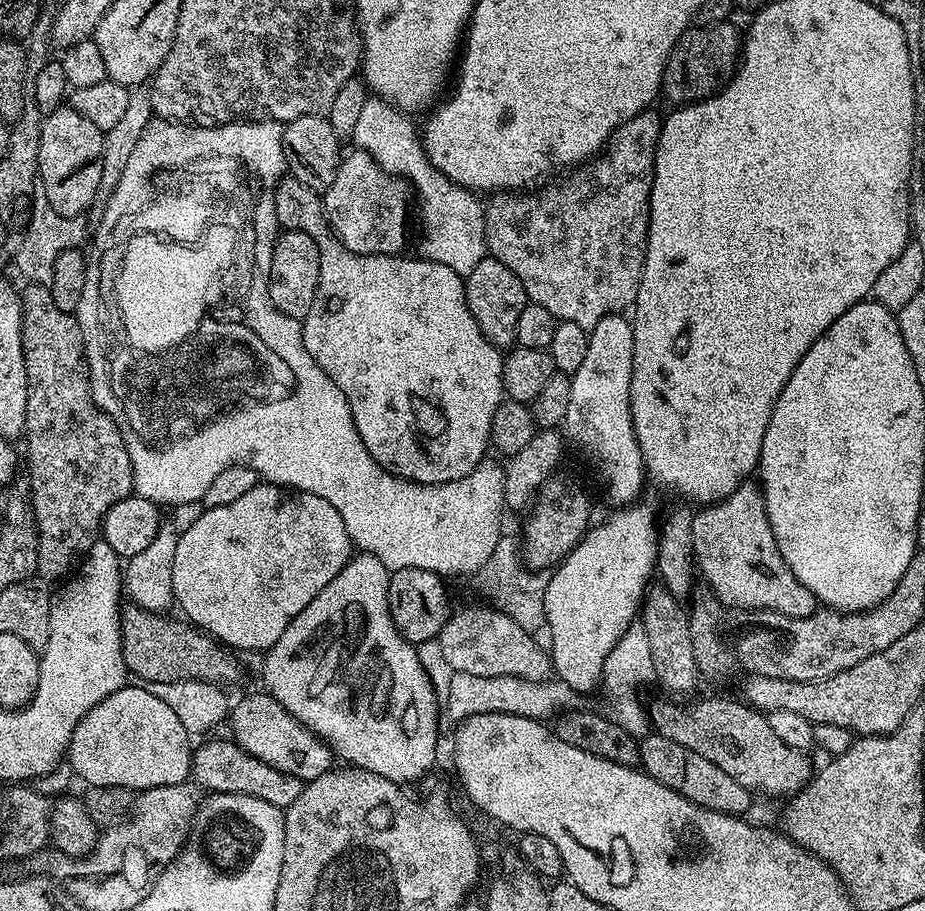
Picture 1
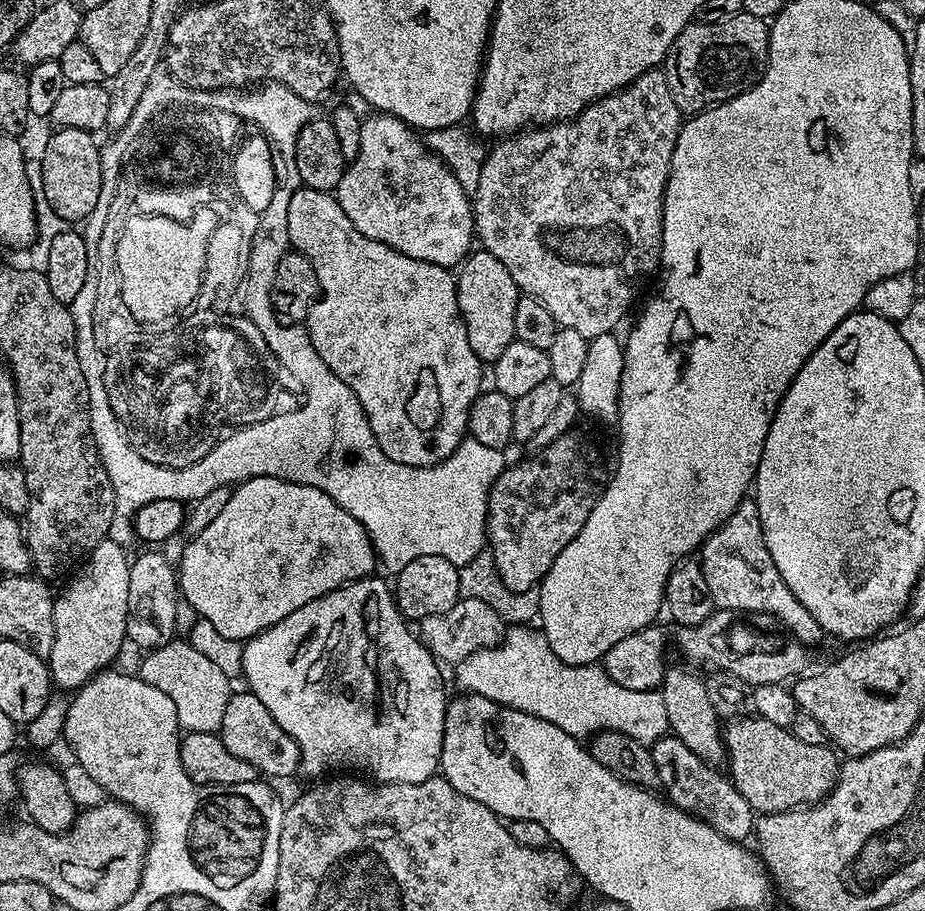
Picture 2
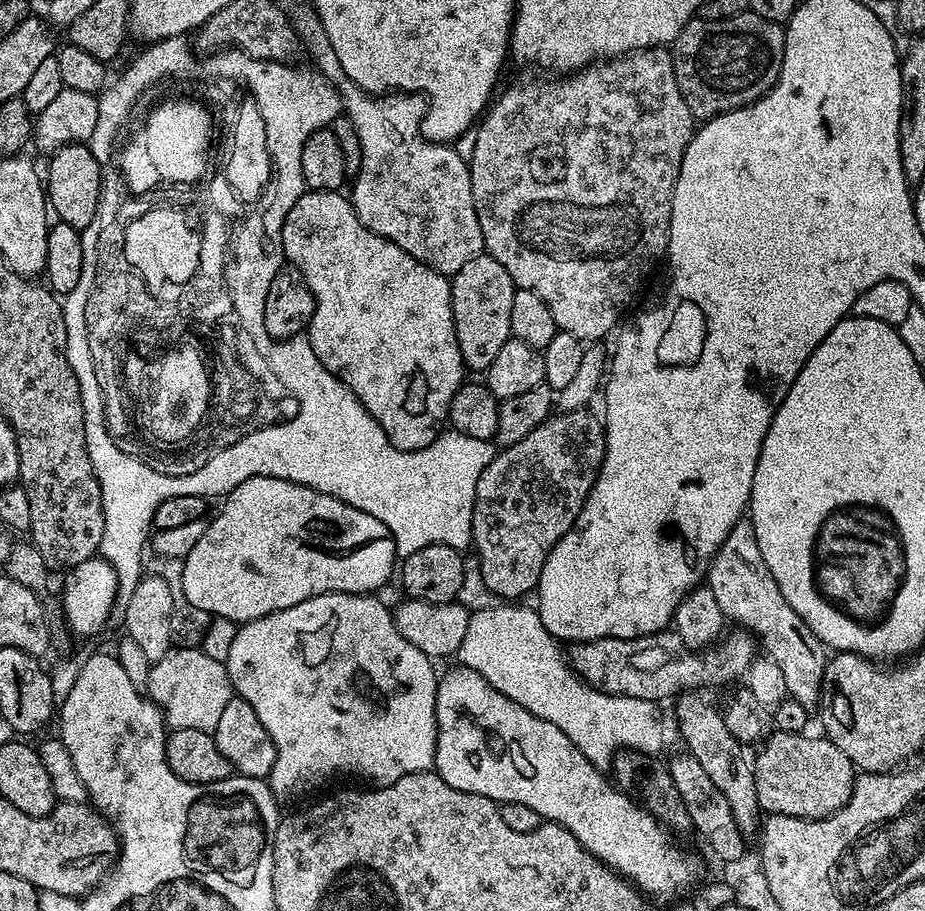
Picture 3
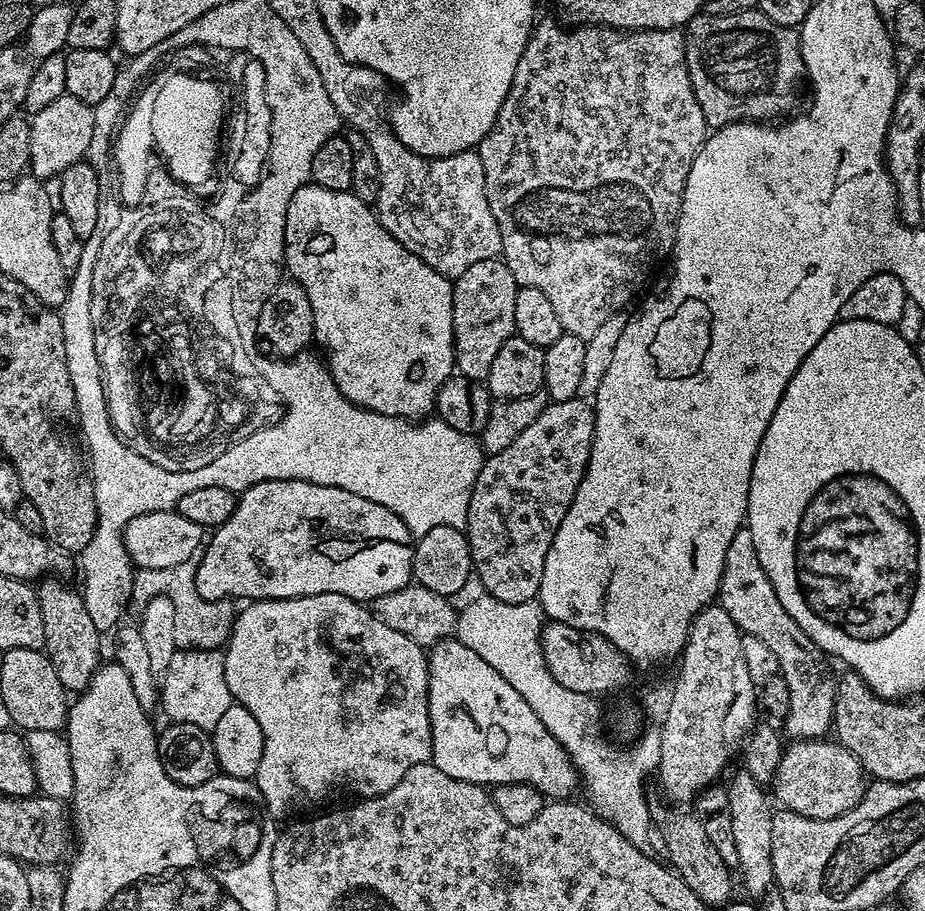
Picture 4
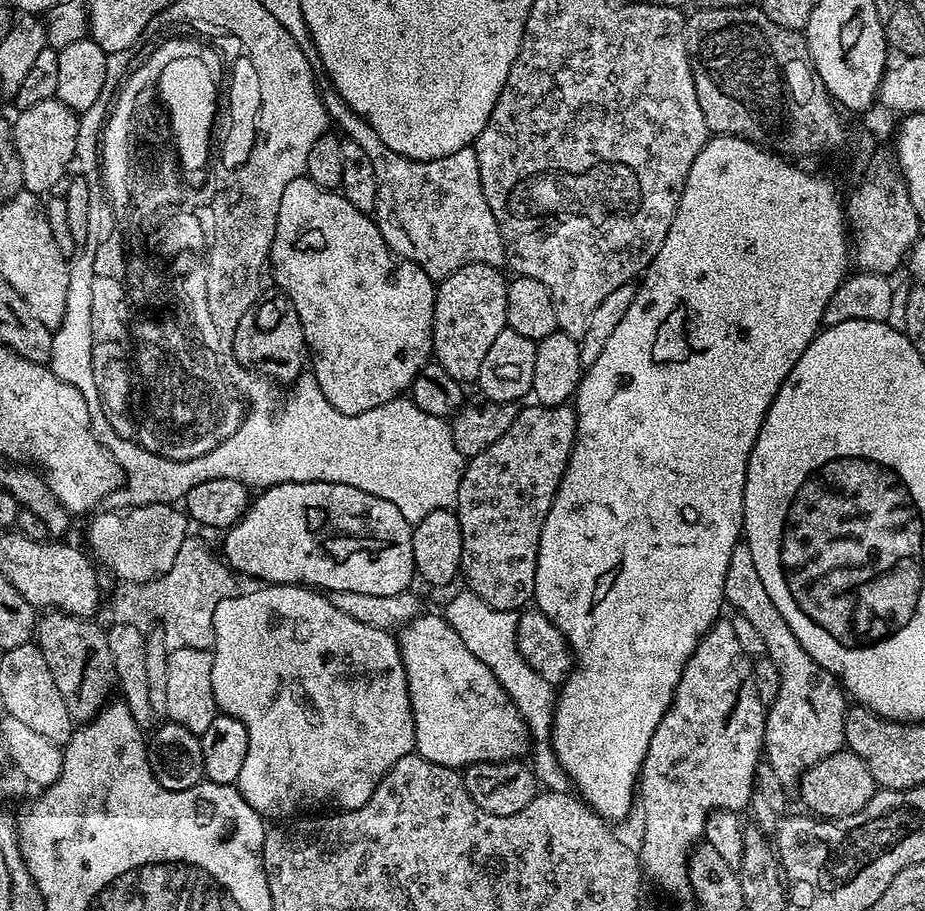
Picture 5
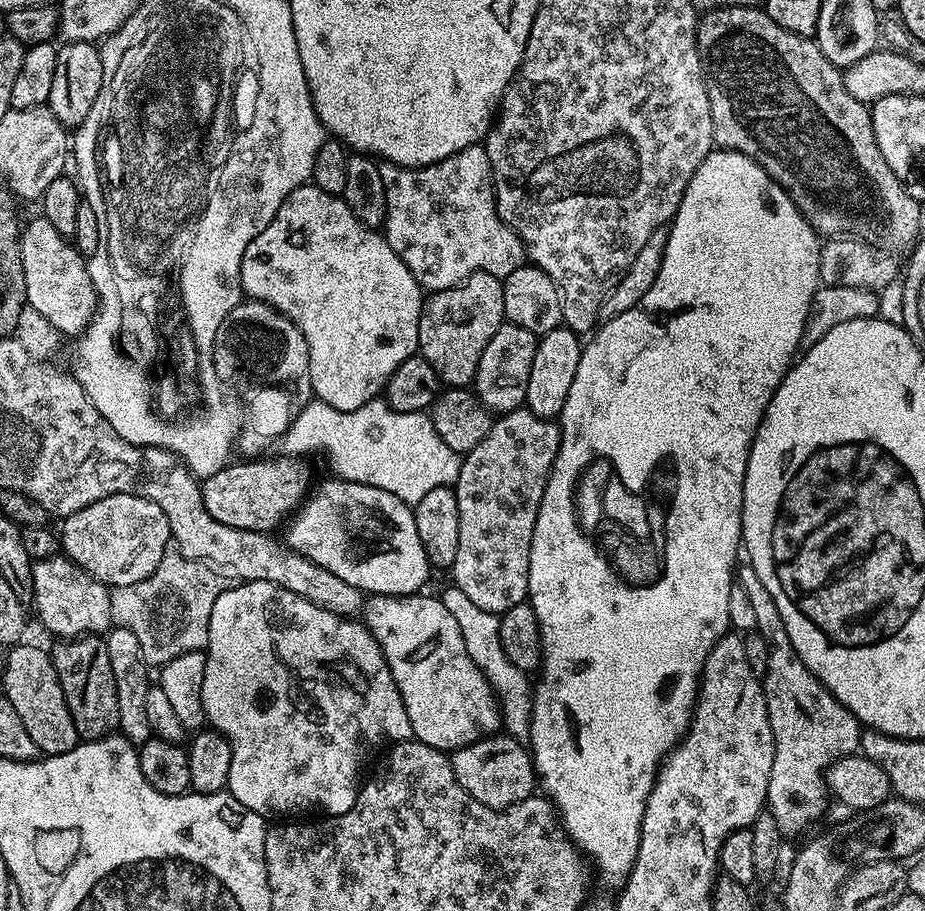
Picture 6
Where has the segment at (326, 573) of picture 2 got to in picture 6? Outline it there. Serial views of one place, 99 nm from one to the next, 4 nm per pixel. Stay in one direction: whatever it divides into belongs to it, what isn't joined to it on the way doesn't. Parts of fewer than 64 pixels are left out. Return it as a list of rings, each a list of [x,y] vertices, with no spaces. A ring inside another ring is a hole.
[[[346,480],[340,487],[344,488],[333,488],[330,484],[324,484],[305,499],[295,515],[287,521],[287,547],[310,562],[330,570],[330,574],[338,574],[342,582],[358,586],[365,594],[410,596],[419,593],[423,589],[420,587],[428,580],[430,565],[422,546],[422,538],[418,538],[415,511],[402,503],[397,496],[378,486]]]

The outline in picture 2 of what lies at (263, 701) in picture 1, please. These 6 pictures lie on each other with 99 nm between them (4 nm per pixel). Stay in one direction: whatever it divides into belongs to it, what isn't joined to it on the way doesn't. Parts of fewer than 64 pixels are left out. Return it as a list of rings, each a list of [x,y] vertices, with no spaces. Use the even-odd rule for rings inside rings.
[[[233,691],[230,702],[226,702],[218,735],[230,754],[250,762],[250,766],[254,766],[261,777],[297,775],[300,747],[294,742],[294,738],[290,738],[290,734],[286,734],[286,730],[282,730],[282,726],[278,726],[278,722],[274,722],[274,718],[270,718],[270,710],[266,710],[266,706],[258,702],[255,692]]]

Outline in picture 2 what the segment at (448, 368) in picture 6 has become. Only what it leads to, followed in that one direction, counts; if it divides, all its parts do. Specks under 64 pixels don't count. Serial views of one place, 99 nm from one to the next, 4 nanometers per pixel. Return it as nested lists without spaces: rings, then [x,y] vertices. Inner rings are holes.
[[[476,250],[459,265],[456,277],[458,310],[466,326],[466,338],[470,338],[470,350],[482,362],[494,362],[502,358],[506,346],[516,339],[514,330],[514,309],[521,298],[520,287],[510,278],[510,270],[494,258],[494,254]]]

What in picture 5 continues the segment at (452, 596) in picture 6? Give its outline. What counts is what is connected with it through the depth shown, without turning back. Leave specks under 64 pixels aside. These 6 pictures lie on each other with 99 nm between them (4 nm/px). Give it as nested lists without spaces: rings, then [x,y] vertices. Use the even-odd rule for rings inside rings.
[[[461,590],[448,605],[442,609],[442,615],[448,625],[466,642],[466,650],[478,658],[494,674],[502,690],[512,700],[512,705],[520,711],[520,717],[528,725],[533,741],[549,739],[552,731],[552,714],[554,711],[554,688],[538,675],[522,658],[516,641],[517,613],[494,610],[478,598],[478,594]]]

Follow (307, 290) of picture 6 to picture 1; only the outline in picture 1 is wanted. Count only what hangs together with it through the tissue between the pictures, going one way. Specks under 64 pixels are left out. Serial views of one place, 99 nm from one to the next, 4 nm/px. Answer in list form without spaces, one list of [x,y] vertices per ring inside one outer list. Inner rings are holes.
[[[288,174],[285,180],[275,181],[272,188],[274,198],[274,214],[277,225],[290,232],[305,232],[314,238],[320,251],[320,281],[318,290],[314,294],[314,302],[303,318],[304,345],[310,350],[310,358],[318,362],[318,366],[346,394],[346,402],[350,402],[350,414],[354,418],[354,426],[366,446],[366,450],[376,464],[380,464],[394,476],[401,476],[404,480],[412,480],[416,484],[445,484],[451,480],[461,480],[466,474],[473,472],[480,461],[485,459],[489,451],[492,438],[492,423],[494,410],[498,410],[500,401],[505,399],[504,391],[504,356],[501,349],[495,348],[478,330],[478,322],[474,322],[474,314],[470,314],[470,306],[466,302],[464,293],[465,277],[459,276],[450,266],[442,266],[442,262],[430,262],[423,258],[411,260],[408,254],[395,256],[363,256],[351,252],[349,248],[328,226],[328,219],[324,217],[324,202],[321,193],[310,186],[298,182]]]

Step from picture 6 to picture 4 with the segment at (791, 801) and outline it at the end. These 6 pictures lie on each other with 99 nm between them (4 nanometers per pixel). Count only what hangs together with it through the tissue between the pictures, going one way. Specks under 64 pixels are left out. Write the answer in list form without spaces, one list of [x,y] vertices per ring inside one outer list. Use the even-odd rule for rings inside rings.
[[[746,526],[734,534],[730,550],[726,550],[718,604],[726,610],[726,614],[730,614],[743,635],[758,638],[758,642],[770,646],[774,658],[778,658],[778,675],[786,682],[788,691],[788,713],[782,722],[783,735],[788,735],[787,739],[792,742],[827,737],[825,735],[827,732],[829,735],[832,728],[837,681],[828,677],[823,662],[819,660],[821,657],[809,647],[808,636],[798,626],[798,622],[786,614],[782,602],[778,602],[778,596],[766,578],[766,570],[762,570],[762,562],[758,562],[754,538],[750,538],[750,530]]]

